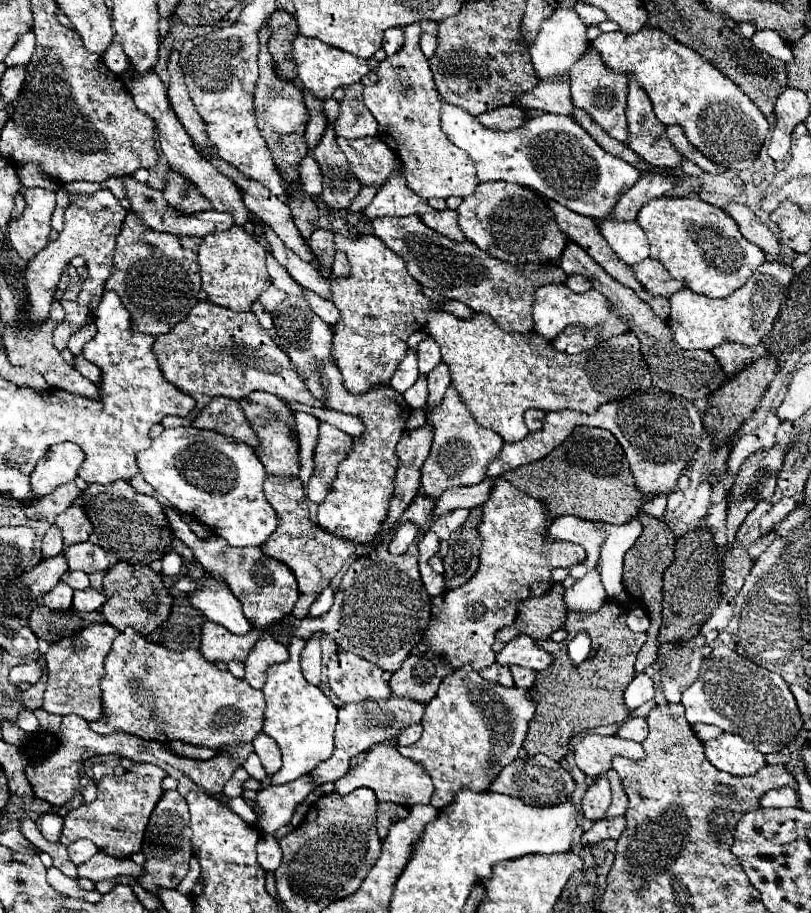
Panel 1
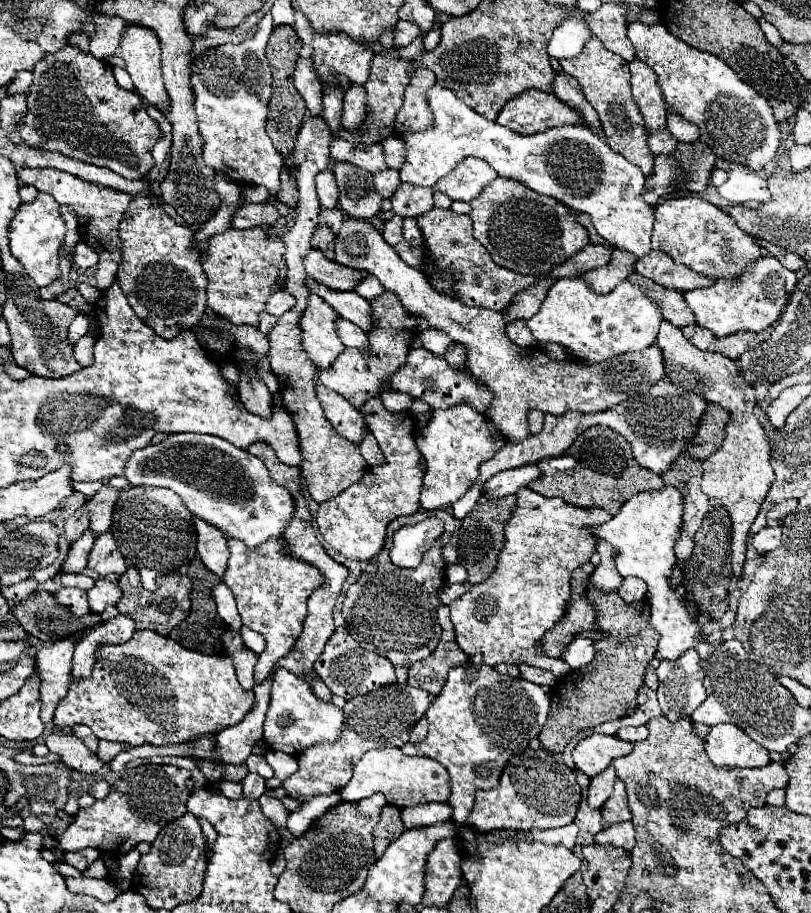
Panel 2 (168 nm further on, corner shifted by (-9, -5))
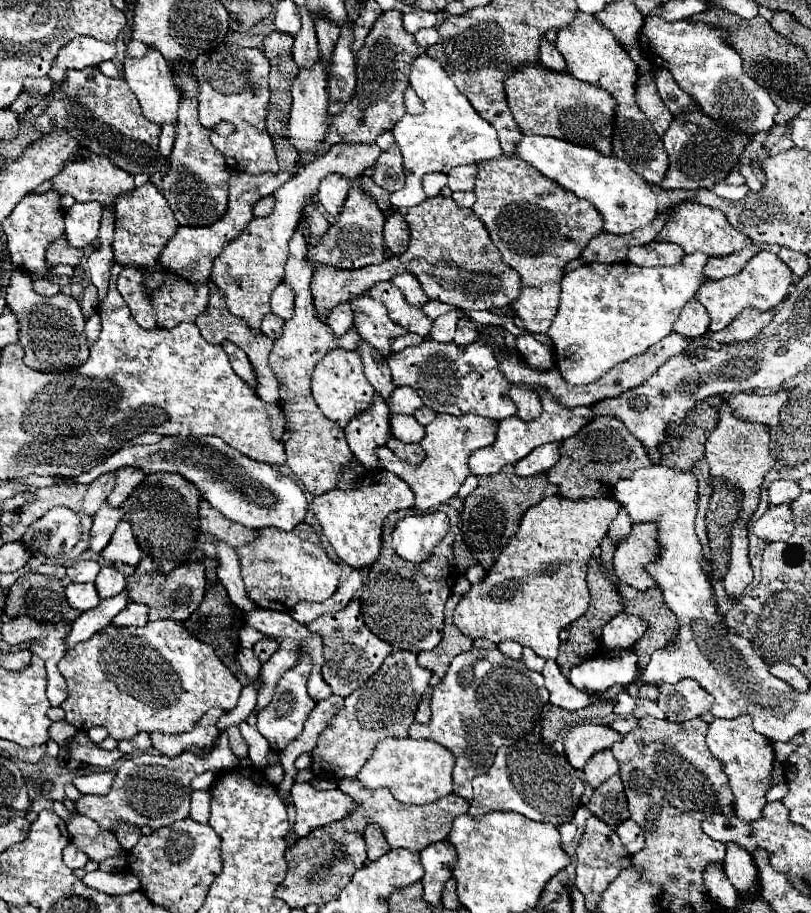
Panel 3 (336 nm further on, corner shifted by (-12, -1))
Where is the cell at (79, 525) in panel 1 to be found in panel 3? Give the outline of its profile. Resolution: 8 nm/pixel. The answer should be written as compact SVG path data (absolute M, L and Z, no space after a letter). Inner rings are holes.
M135 466L119 468L119 470L117 470L117 486L115 486L113 492L109 494L107 502L109 502L111 506L119 508L119 506L127 500L127 496L133 492L133 488L135 488L137 484L141 484L143 478L145 478L145 472L139 470L139 468L135 468Z

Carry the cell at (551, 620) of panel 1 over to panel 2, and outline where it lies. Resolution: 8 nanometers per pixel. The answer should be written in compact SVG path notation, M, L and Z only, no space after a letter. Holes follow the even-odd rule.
M582 564L572 572L570 600L560 622L554 624L544 636L542 646L544 654L556 658L562 650L572 642L572 638L580 632L588 632L594 628L594 610L586 600L586 580L588 580L588 564Z

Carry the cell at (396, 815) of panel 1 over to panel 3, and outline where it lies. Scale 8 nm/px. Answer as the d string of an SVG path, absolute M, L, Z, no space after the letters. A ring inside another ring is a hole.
M369 824L365 828L363 838L365 838L365 844L367 844L367 858L369 860L377 860L377 858L381 858L383 854L387 854L391 850L387 846L385 838L383 838L383 832L377 826L373 826L373 824Z

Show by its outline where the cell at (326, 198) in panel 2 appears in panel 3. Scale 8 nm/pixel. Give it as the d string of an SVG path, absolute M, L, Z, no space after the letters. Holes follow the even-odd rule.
M329 174L321 182L317 198L319 198L319 204L323 204L323 208L331 216L337 216L343 202L347 200L347 194L349 194L349 180L343 174Z

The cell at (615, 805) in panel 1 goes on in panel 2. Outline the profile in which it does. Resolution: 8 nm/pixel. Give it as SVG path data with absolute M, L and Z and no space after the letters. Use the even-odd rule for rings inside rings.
M616 780L612 796L608 798L608 802L602 808L602 816L608 824L632 820L632 812L628 808L628 798L626 798L626 788L624 788L622 780Z

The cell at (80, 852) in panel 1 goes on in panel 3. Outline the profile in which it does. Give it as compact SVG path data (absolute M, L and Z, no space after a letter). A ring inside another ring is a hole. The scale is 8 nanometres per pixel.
M69 842L67 846L65 846L65 850L63 850L63 862L65 862L65 866L69 866L69 868L85 868L85 864L89 862L89 858L73 844L73 842Z

